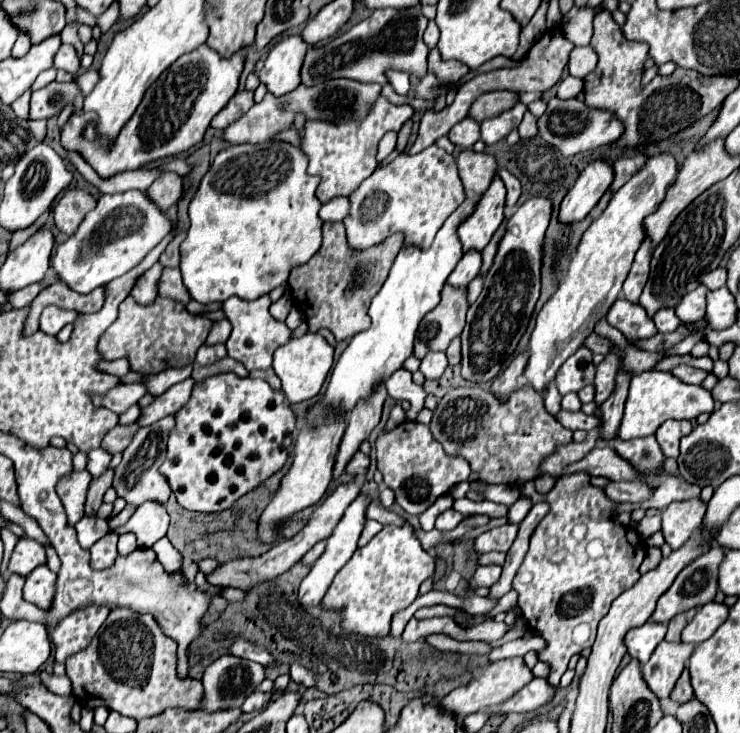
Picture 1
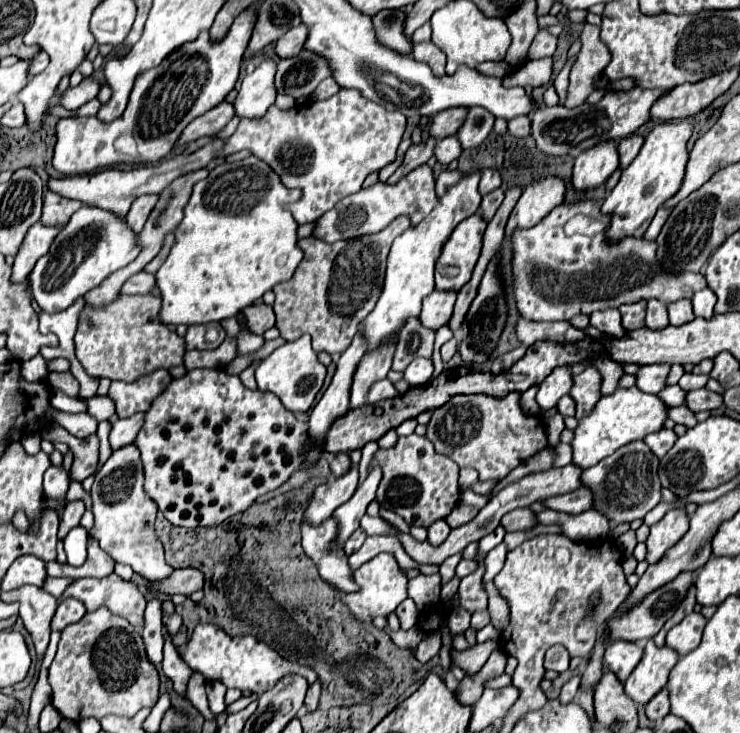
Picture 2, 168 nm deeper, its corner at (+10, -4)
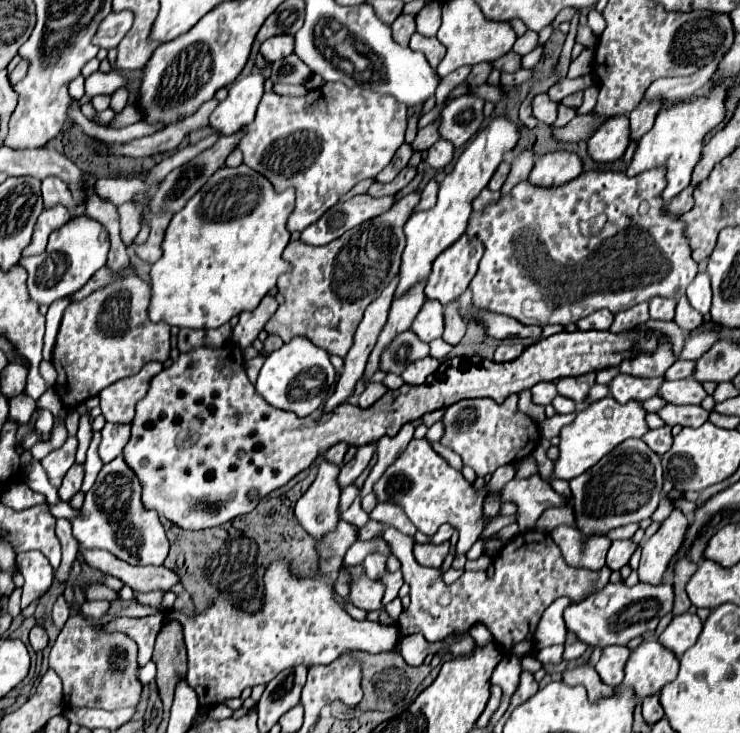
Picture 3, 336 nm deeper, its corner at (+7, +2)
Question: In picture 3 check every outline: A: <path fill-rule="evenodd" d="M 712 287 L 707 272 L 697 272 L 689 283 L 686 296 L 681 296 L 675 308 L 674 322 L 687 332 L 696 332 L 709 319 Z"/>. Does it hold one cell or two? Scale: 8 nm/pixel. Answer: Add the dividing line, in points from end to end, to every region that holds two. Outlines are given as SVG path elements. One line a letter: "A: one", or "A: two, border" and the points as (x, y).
A: two, border (686, 296), (688, 302), (706, 319)

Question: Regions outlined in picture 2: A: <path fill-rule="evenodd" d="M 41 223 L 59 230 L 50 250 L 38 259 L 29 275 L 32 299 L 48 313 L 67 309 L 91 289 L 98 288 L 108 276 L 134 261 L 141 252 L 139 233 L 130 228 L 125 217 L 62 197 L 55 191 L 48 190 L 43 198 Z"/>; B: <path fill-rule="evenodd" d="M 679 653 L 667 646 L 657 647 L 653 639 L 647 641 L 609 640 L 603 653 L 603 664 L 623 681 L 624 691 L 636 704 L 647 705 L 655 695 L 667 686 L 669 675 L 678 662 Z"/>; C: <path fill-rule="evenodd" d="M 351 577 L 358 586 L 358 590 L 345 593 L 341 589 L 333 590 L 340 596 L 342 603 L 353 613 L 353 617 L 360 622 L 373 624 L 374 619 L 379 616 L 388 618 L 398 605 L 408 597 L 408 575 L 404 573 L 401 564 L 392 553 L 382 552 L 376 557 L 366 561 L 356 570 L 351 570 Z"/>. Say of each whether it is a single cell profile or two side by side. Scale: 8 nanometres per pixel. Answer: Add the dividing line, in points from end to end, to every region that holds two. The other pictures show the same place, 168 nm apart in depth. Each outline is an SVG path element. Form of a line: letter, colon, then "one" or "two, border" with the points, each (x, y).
A: two, border (83, 205), (70, 217), (60, 230)
B: two, border (644, 641), (640, 660), (623, 682)
C: one

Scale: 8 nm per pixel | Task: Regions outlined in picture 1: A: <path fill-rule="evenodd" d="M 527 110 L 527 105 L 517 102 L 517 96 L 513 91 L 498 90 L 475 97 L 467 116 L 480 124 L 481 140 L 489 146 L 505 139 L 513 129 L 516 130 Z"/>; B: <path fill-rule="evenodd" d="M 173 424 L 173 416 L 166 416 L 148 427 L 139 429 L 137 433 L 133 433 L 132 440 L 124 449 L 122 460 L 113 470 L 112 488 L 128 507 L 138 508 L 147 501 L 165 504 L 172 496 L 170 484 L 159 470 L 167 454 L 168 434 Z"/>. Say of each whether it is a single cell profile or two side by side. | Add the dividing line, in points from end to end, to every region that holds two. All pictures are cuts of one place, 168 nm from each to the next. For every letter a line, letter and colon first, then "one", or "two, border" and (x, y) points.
A: two, border (516, 101), (509, 108), (494, 116), (485, 118), (479, 123)
B: one

